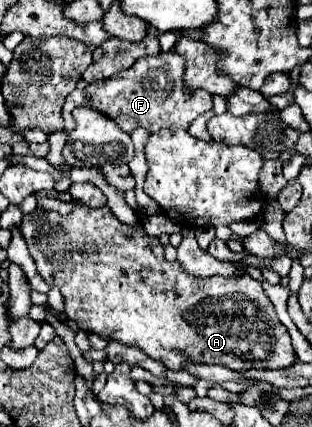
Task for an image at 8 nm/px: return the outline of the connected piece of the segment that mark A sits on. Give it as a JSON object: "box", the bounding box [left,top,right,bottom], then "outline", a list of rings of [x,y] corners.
{"box":[18,205,294,373],"outline":[[[74,205],[74,227],[68,227],[68,223],[64,221],[64,217],[60,217],[58,213],[50,213],[50,211],[42,211],[42,209],[36,209],[36,213],[32,215],[26,215],[22,219],[22,223],[18,225],[22,235],[24,235],[24,241],[28,243],[28,249],[30,249],[30,255],[38,267],[38,273],[44,277],[46,283],[50,285],[56,285],[60,289],[60,293],[64,295],[64,313],[70,321],[78,323],[78,327],[82,331],[88,331],[88,333],[96,333],[108,341],[118,341],[122,345],[128,345],[128,347],[138,347],[140,351],[144,351],[148,357],[156,359],[156,361],[162,361],[168,369],[172,371],[182,371],[184,369],[184,363],[208,363],[208,365],[224,365],[232,371],[238,371],[238,373],[244,373],[244,371],[250,371],[250,369],[282,369],[282,367],[290,367],[294,363],[294,349],[292,349],[292,343],[290,343],[290,335],[286,331],[286,327],[276,321],[272,323],[270,319],[276,317],[274,313],[274,305],[272,301],[268,299],[266,291],[262,289],[262,285],[258,281],[254,281],[250,275],[242,275],[238,279],[226,279],[226,277],[208,277],[208,279],[196,279],[196,277],[188,277],[176,261],[168,263],[164,259],[164,247],[160,245],[160,241],[156,237],[148,237],[142,229],[134,229],[130,225],[124,225],[120,223],[112,209],[108,205],[104,207],[98,207],[98,209],[90,209],[86,205]]]}

